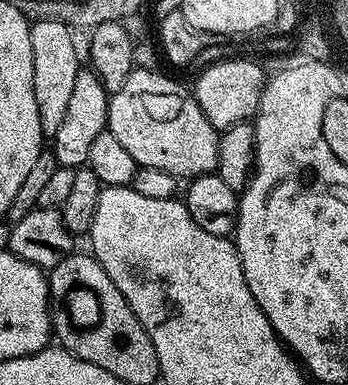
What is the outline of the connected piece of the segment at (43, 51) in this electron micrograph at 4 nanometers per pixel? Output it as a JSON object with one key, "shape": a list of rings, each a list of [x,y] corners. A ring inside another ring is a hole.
{"shape":[[[42,20],[31,23],[30,48],[34,60],[34,100],[38,100],[38,120],[45,136],[51,136],[62,128],[70,95],[74,93],[74,76],[82,69],[82,62],[76,55],[73,31],[58,20]]]}

